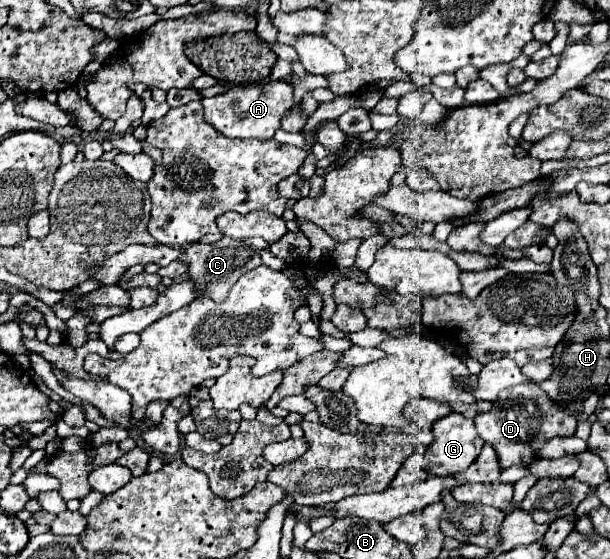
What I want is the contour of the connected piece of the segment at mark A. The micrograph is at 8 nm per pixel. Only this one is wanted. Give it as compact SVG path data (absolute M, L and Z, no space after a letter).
M265 80L257 84L231 86L227 92L213 98L203 98L201 102L205 106L205 122L209 122L223 136L241 140L257 138L265 142L273 138L281 126L281 118L293 106L293 88L283 80Z

